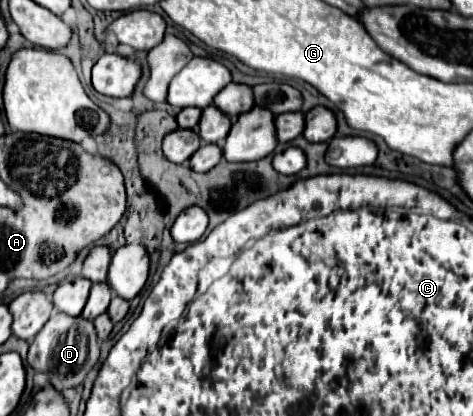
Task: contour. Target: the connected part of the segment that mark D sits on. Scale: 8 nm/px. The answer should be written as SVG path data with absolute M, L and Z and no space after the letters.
M58 311L52 313L48 323L34 337L30 351L28 351L30 367L46 373L50 385L56 391L80 387L82 381L86 379L86 375L96 365L98 357L100 357L100 343L96 339L94 325L90 321L84 321L82 317L68 317L68 315L58 313Z

